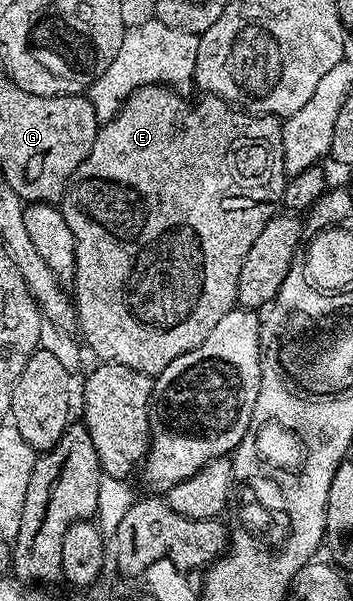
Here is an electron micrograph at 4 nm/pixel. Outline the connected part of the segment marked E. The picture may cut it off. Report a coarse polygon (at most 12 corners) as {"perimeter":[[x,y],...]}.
{"perimeter":[[161,84],[59,200],[84,346],[150,377],[238,306],[282,120]]}

